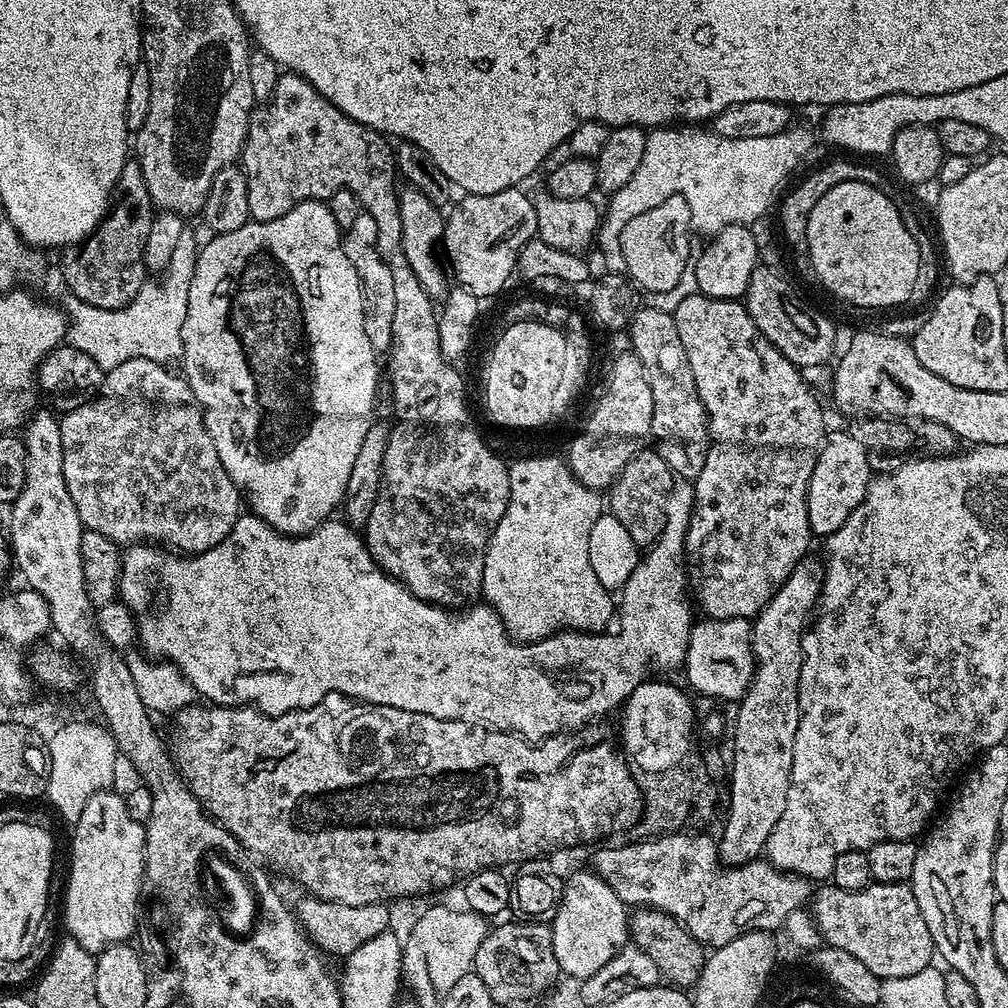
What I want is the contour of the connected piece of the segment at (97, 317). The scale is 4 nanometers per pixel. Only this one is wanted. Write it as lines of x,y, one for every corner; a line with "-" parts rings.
192,230
178,234
174,254
162,276
164,288
146,282
124,308
99,308
71,294
65,295
62,311
68,317
66,336
71,347
82,350
82,354
90,354
90,358
105,370
122,366
127,360
155,360
162,365
167,365
168,360
179,361
184,355
182,326
186,322
186,306
190,298
190,278
194,278
200,250
201,245
196,244

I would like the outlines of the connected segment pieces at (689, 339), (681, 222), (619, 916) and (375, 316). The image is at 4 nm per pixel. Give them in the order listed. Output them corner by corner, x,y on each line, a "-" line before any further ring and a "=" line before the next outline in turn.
693,294
693,296
684,296
684,297
682,297
682,298
681,298
681,300
680,300
680,301
678,301
678,302
677,302
677,304
676,304
676,308
675,308
675,307
674,307
674,311
673,311
673,312
672,312
672,322
673,322
673,325
674,325
674,334
675,334
675,336
677,336
677,337
678,337
678,339
680,339
680,341
681,341
681,342
682,342
682,350
686,350
686,358
687,358
687,359
688,359
688,361
689,361
689,362
690,362
690,370
691,370
691,371
692,371
692,381
693,381
693,382
694,382
694,386
695,386
695,387
696,387
696,393
697,393
697,394
698,394
698,395
699,395
699,396
700,396
700,401
701,401
701,402
702,402
702,406
703,406
703,407
704,407
704,413
705,413
705,414
707,414
707,415
708,415
708,438
709,438
709,441
710,441
710,443
709,443
709,446
708,446
708,451
707,451
707,452
705,452
705,453
704,453
704,465
703,465
703,466
702,466
702,470
701,470
701,471
700,471
700,472
699,472
699,474
697,474
697,476
696,476
696,478
695,478
695,481
694,481
694,487
695,487
695,489
696,489
696,505
695,505
695,506
693,506
693,507
692,507
692,517
691,517
691,518
690,518
690,526
689,526
689,527
688,527
688,533
687,533
687,534
686,534
686,542
685,542
685,543
684,543
684,555
685,555
685,557
686,557
686,580
687,580
687,583
688,583
688,584
689,584
689,585
690,585
690,588
691,588
691,591
692,591
692,588
693,588
693,590
694,590
694,591
696,591
696,600
697,600
697,601
696,601
696,600
695,600
695,603
696,603
696,604
697,604
697,605
698,605
698,608
699,608
699,604
698,604
698,603
700,603
700,608
701,608
701,610
702,610
702,611
704,611
704,612
701,612
701,613
703,613
703,615
704,615
704,616
705,616
705,617
708,617
708,618
711,618
711,619
714,619
714,620
729,620
729,619
730,619
730,618
738,618
738,619
739,619
739,620
748,620
748,619
749,619
749,618
755,618
755,617
756,617
756,616
757,616
757,615
759,615
759,613
760,613
760,612
761,612
761,611
762,611
762,609
763,609
763,608
764,608
764,607
765,607
765,606
766,606
766,605
767,605
767,603
768,603
768,602
770,602
770,600
771,600
771,598
772,598
772,596
773,596
773,594
774,594
774,593
775,593
775,592
776,592
776,591
778,591
778,590
779,590
779,588
780,588
780,587
781,587
781,586
782,586
782,585
783,585
783,583
784,583
784,582
786,582
786,580
787,580
787,578
788,578
788,576
789,576
789,575
790,575
790,574
791,574
791,572
792,572
792,571
793,571
793,570
794,570
794,568
795,568
795,566
796,566
796,564
797,564
797,563
799,563
799,562
800,562
800,561
801,561
801,560
803,560
803,559
804,559
804,558
805,558
805,556
806,556
806,553
807,553
807,552
808,552
808,551
806,551
806,550
807,550
807,548
808,548
808,540
809,540
809,541
810,541
810,533
809,533
809,530
808,530
808,483
809,483
809,482
810,482
810,474
811,474
811,473
812,473
812,471
813,471
813,470
814,470
814,466
815,466
815,465
816,465
816,453
817,453
817,452
819,452
819,451
820,451
820,446
821,446
821,443
822,443
822,441
823,441
823,439
824,439
824,437
825,437
825,435
826,435
826,427
825,427
825,428
824,428
824,412
823,412
823,410
822,410
822,409
820,409
820,404
819,404
819,402
818,402
818,401
816,401
816,396
815,396
815,394
814,394
814,393
812,393
812,392
811,392
811,390
810,390
810,389
808,389
808,384
807,384
807,382
806,382
806,381
804,381
804,380
803,380
803,378
802,378
802,377
800,377
800,376
803,376
803,375
802,375
802,372
801,372
801,369
799,369
799,368
797,368
797,367
796,367
796,365
794,365
794,364
792,364
792,363
791,363
791,362
790,362
790,361
789,361
789,360
787,360
787,359
786,359
786,357
785,357
785,356
784,356
784,355
783,355
783,354
781,354
781,352
779,352
779,350
777,350
777,348
775,348
775,347
774,347
774,345
773,345
773,344
772,344
772,343
771,343
771,342
769,342
769,341
768,341
768,340
767,340
767,338
765,338
765,336
763,336
763,334
761,334
761,332
760,332
760,331
759,331
759,330
758,330
758,326
754,326
754,322
753,322
753,321
752,321
752,319
751,319
751,318
750,318
750,314
749,314
749,313
748,313
748,309
747,309
747,308
745,308
745,307
744,307
744,305
743,305
743,303
741,303
741,301
740,301
740,300
719,300
719,299
718,299
718,298
710,298
710,297
709,297
709,296
702,296
702,295
699,295
699,294
=
671,196
662,202
662,206
654,206
654,210
646,210
646,214
638,214
638,218
630,218
626,230
622,230
620,249
622,258
626,258
626,273
641,289
648,292
668,292
684,276
684,267
689,267
688,232
693,231
690,206
684,196
=
576,870
567,877
560,909
550,922
554,958
558,958
558,966
565,977
573,976
576,982
582,982
598,974
598,970
602,970
610,958
619,954
630,936
630,916
624,911
626,905
618,894
594,871
=
361,210
358,218
354,221
354,226
347,229
342,243
346,258
350,258
350,262
358,274
360,285
362,286
366,338
370,338
370,346
377,354
384,354
392,346
392,330
394,328
394,278
390,274
390,266
386,266
386,262
380,256
380,251
376,248
378,232
378,226
371,214

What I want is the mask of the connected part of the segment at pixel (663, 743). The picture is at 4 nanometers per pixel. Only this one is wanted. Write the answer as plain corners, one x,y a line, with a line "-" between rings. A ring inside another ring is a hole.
645,680
628,695
621,714
620,740
623,749
632,750
634,758
644,768
660,770
674,764
680,756
689,755
694,728
694,708
689,698
676,685

